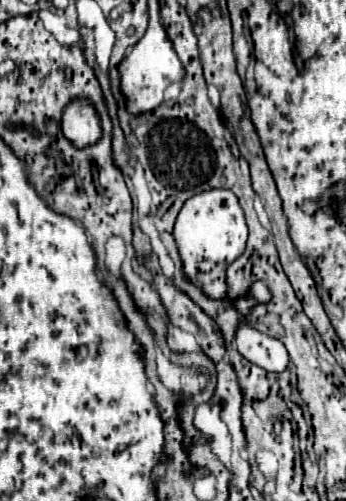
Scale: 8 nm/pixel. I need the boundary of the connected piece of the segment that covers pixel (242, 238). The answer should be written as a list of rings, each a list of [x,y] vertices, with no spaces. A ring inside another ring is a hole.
[[[217,188],[189,198],[177,216],[173,236],[183,258],[183,270],[189,280],[197,284],[207,296],[223,298],[227,292],[225,268],[245,252],[247,242],[247,224],[237,196],[229,190]],[[207,280],[209,284],[213,284],[213,288],[207,284]]]

